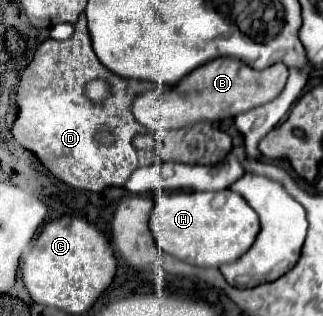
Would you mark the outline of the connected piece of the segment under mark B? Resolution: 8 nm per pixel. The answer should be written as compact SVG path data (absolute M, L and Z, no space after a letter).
M215 58L213 62L193 70L193 74L181 78L181 82L177 82L173 88L161 90L159 86L159 92L153 88L145 94L139 94L131 104L131 112L139 124L147 126L153 132L177 130L187 124L205 120L217 122L271 102L285 88L288 76L288 68L281 62L265 70L253 70L235 58Z

